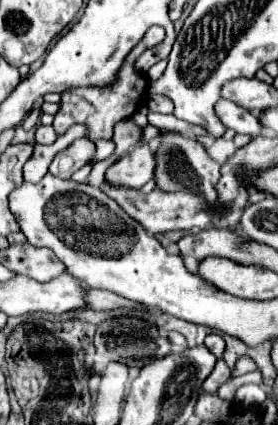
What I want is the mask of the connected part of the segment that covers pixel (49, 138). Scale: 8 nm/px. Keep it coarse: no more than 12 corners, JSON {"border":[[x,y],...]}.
{"border":[[53,126],[35,130],[37,144],[53,144],[57,140]]}

